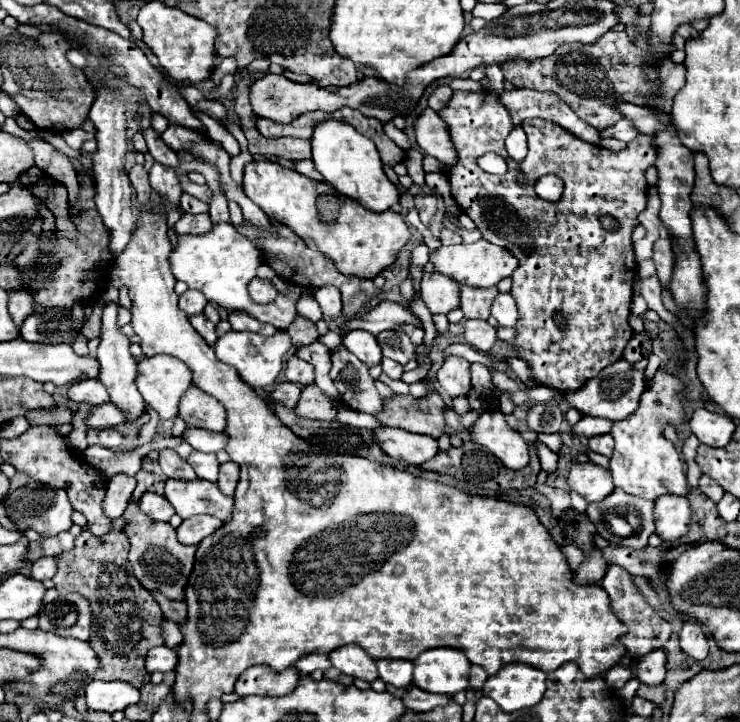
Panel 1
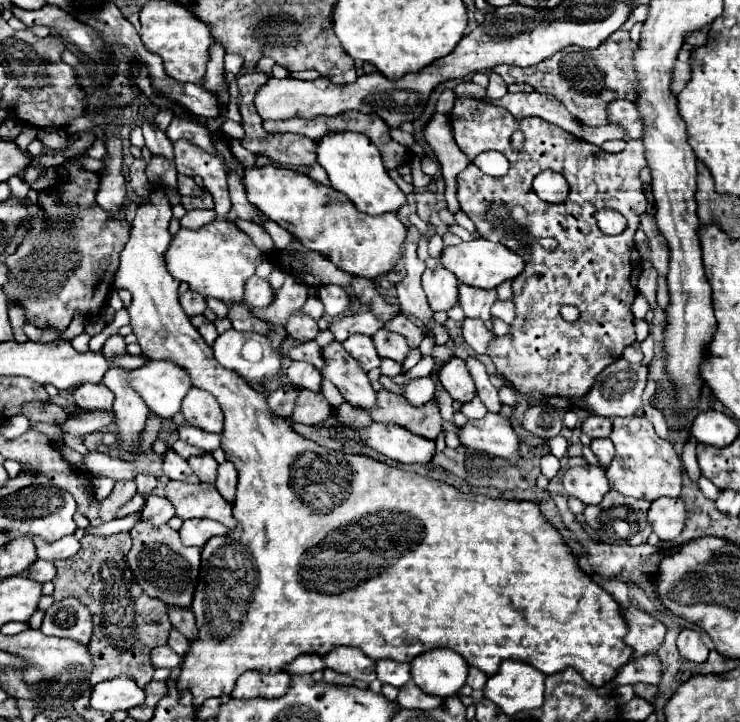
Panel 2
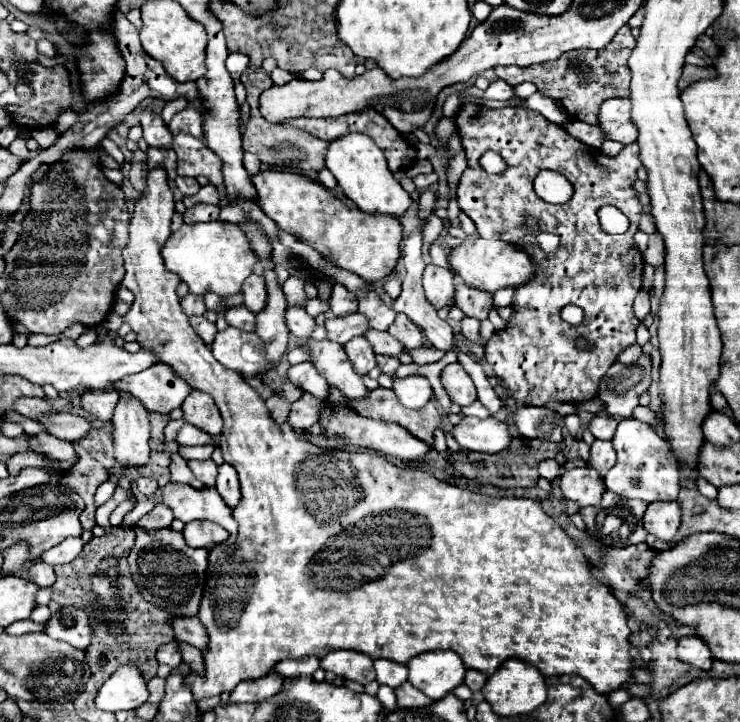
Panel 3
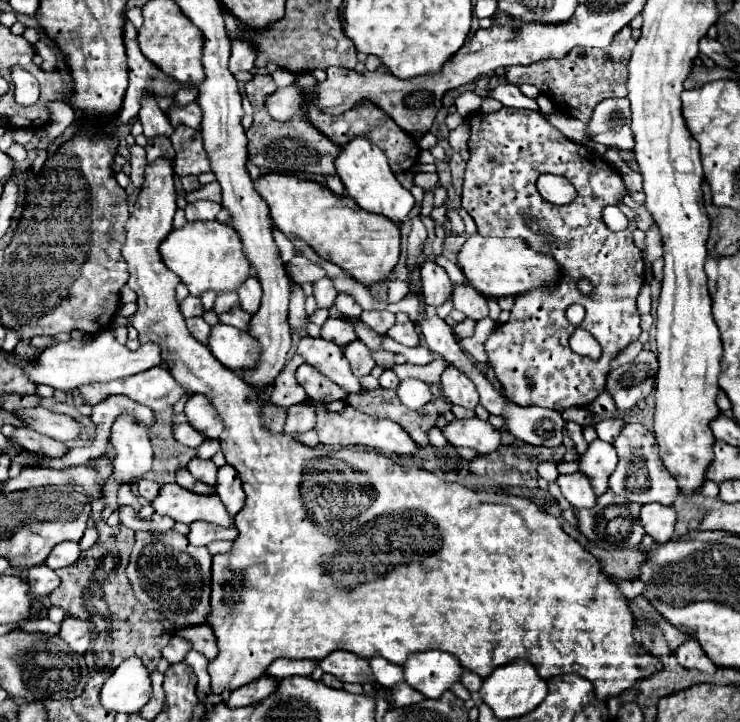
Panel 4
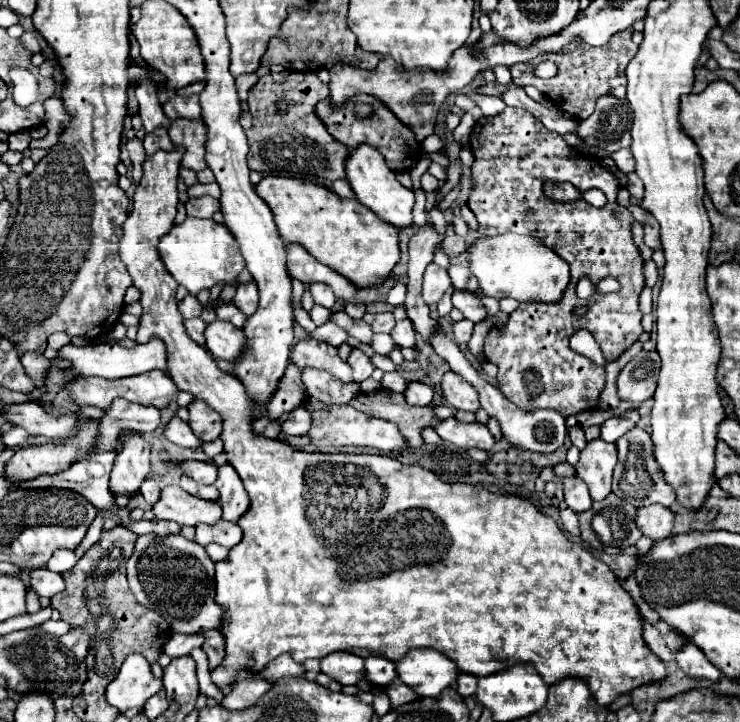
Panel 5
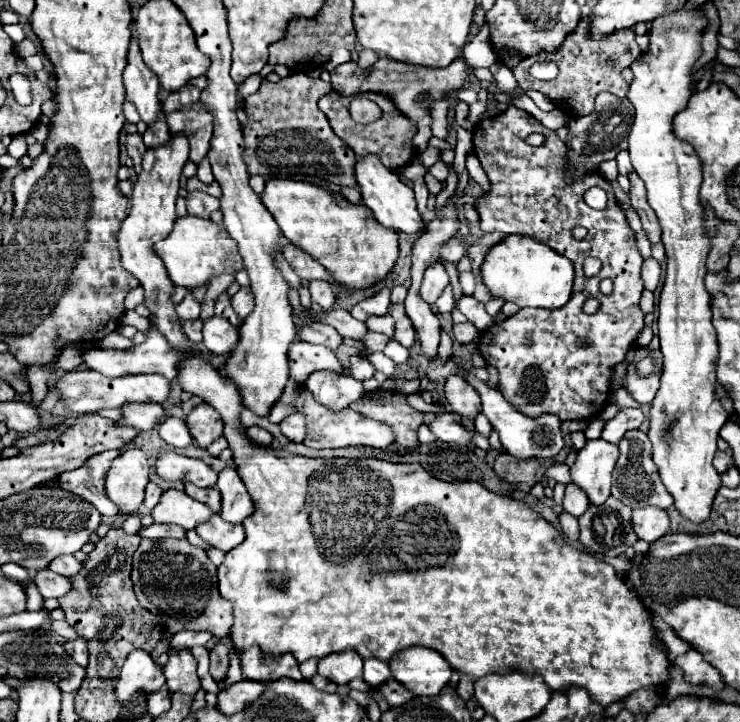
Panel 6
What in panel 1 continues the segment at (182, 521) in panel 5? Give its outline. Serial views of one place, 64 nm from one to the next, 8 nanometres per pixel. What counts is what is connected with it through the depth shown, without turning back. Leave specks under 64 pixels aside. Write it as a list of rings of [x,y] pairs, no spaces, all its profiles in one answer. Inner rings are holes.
[[[166,480],[166,500],[174,506],[180,518],[194,514],[210,514],[220,520],[230,520],[234,512],[234,498],[224,496],[216,482],[206,480]]]

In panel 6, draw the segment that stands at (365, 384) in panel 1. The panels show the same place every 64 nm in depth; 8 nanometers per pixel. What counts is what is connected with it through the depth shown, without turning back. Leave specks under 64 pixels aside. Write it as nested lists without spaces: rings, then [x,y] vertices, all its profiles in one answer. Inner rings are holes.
[[[296,340],[292,348],[288,350],[288,362],[290,362],[290,378],[302,384],[310,372],[316,370],[332,370],[344,374],[342,364],[334,356],[330,348],[324,348],[320,344],[308,344],[302,340]]]

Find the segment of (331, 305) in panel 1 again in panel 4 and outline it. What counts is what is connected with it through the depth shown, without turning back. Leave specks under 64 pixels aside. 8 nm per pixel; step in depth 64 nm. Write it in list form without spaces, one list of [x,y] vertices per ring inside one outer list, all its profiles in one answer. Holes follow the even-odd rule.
[[[338,294],[336,300],[334,300],[334,308],[342,316],[350,316],[350,318],[360,316],[360,312],[362,312],[360,304],[356,304],[356,300],[352,300],[352,296],[348,296],[348,294]]]

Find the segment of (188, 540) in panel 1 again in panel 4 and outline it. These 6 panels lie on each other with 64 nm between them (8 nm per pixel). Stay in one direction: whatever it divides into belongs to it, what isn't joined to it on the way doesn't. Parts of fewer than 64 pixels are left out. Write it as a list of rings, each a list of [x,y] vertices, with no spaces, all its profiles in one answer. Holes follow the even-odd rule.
[[[196,522],[190,524],[190,532],[188,532],[188,540],[192,546],[206,546],[214,540],[234,540],[238,536],[236,528],[220,528],[216,524],[208,524],[208,522]]]

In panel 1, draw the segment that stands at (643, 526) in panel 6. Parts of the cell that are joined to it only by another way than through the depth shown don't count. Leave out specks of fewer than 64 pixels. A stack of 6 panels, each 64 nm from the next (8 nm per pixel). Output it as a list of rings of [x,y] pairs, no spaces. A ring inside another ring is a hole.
[[[660,496],[654,506],[654,522],[656,522],[656,534],[664,542],[676,542],[682,538],[692,520],[692,510],[686,500],[686,496]]]

